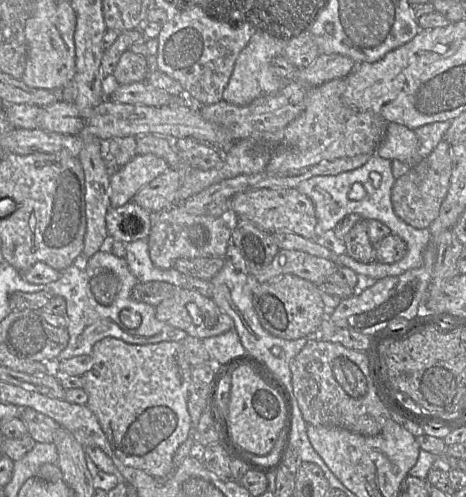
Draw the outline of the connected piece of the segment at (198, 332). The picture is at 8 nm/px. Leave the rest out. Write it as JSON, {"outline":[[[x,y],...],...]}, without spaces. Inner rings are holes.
{"outline":[[[178,288],[174,294],[155,307],[156,318],[188,336],[205,339],[234,329],[231,317],[211,298],[200,293]]]}

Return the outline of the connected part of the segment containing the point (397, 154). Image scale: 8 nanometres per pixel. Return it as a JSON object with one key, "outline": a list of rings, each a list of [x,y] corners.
{"outline":[[[390,122],[376,154],[384,159],[399,160],[412,167],[420,161],[417,136],[406,126]]]}

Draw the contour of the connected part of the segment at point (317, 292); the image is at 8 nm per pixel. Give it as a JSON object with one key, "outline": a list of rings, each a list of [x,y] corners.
{"outline":[[[284,274],[268,282],[254,284],[252,304],[261,326],[273,336],[296,340],[312,332],[318,332],[325,317],[321,290],[308,280],[292,274]]]}

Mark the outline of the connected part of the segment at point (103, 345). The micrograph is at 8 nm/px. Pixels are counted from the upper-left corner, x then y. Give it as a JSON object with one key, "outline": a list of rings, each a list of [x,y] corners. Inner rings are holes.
{"outline":[[[106,337],[96,342],[91,351],[92,367],[82,376],[88,395],[86,406],[97,417],[114,454],[126,466],[143,470],[153,477],[166,477],[174,471],[173,456],[187,439],[191,427],[187,400],[191,366],[185,359],[180,342],[162,341],[154,344],[128,344]]]}

